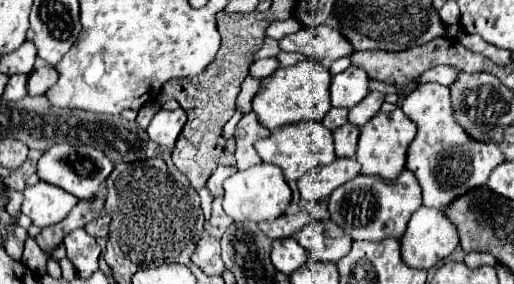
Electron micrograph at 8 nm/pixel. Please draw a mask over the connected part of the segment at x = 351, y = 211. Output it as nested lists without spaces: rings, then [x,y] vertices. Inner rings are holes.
[[[410,174],[410,184],[384,182],[382,178],[372,176],[358,176],[338,190],[332,192],[328,200],[330,220],[344,228],[354,240],[384,240],[384,238],[402,238],[410,216],[422,206],[422,190]]]

